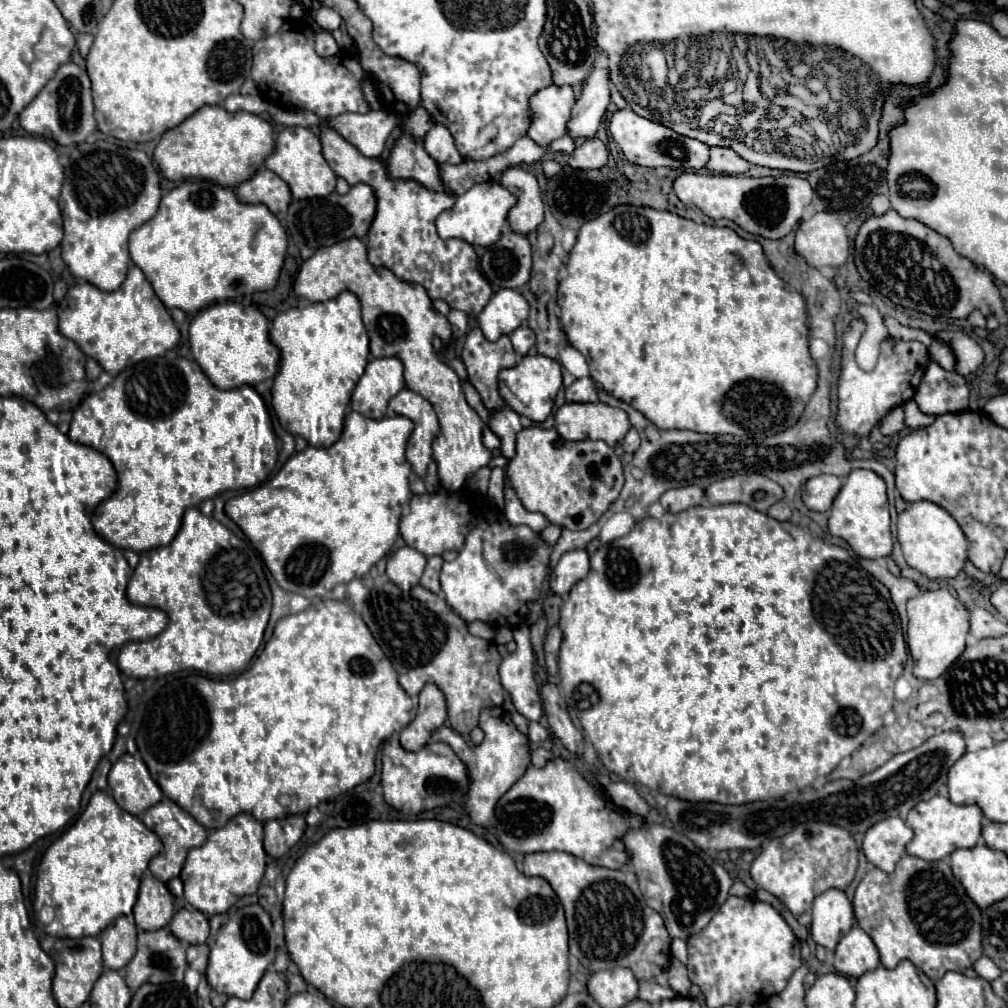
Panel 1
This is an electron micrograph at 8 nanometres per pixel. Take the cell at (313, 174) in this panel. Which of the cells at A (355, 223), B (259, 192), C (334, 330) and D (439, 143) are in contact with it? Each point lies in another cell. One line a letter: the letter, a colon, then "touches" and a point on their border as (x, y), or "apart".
A: touches (314, 197)
B: touches (281, 178)
C: apart
D: apart

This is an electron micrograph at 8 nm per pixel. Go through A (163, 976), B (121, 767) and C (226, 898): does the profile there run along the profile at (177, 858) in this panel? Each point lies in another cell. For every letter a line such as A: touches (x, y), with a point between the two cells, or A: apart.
A: apart
B: touches (153, 805)
C: touches (190, 850)

